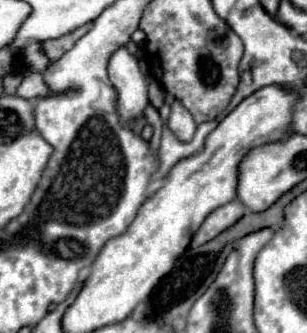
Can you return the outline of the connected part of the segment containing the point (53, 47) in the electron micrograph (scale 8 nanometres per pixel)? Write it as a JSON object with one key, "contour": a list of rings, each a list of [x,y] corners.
{"contour":[[[85,23],[83,27],[77,27],[75,31],[63,35],[63,37],[57,37],[57,39],[49,39],[49,41],[45,41],[45,43],[43,43],[45,53],[49,55],[51,61],[59,59],[59,57],[61,57],[65,51],[69,51],[69,49],[75,45],[75,41],[77,41],[81,35],[85,35],[89,29],[91,29],[91,23]]]}

